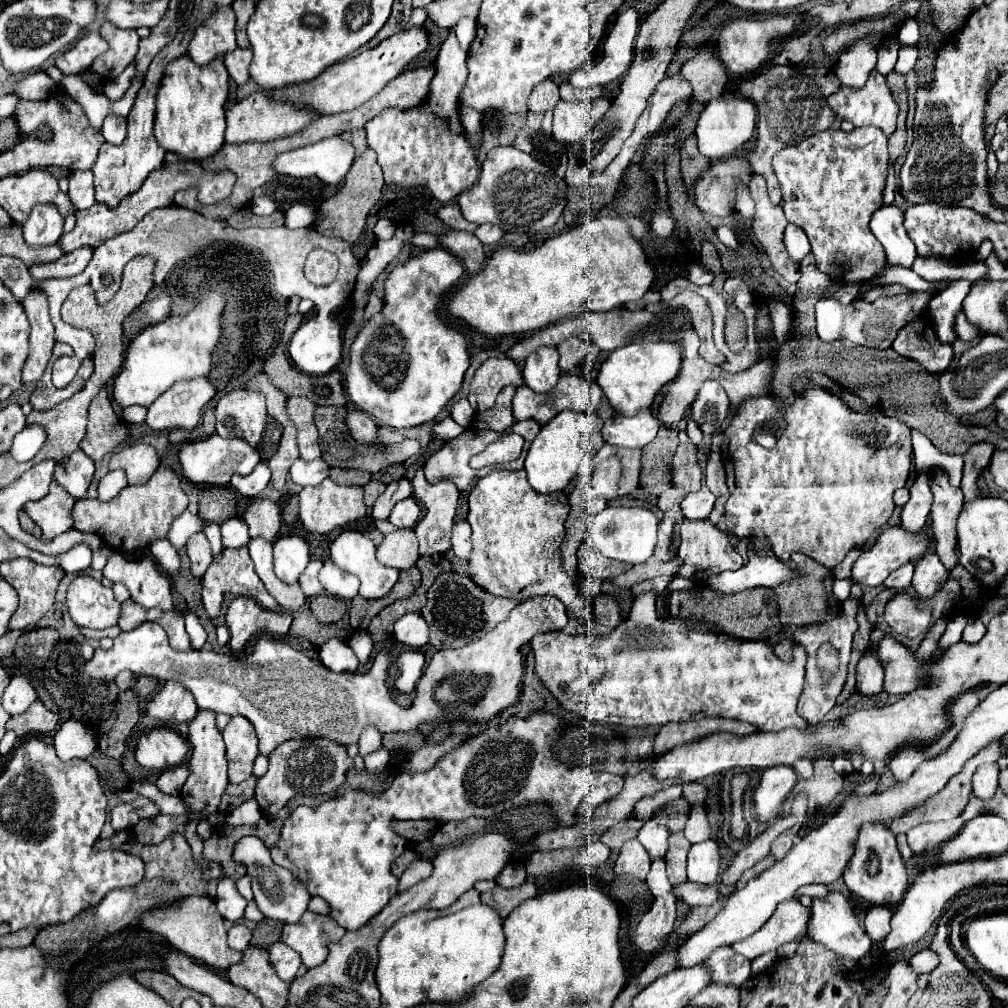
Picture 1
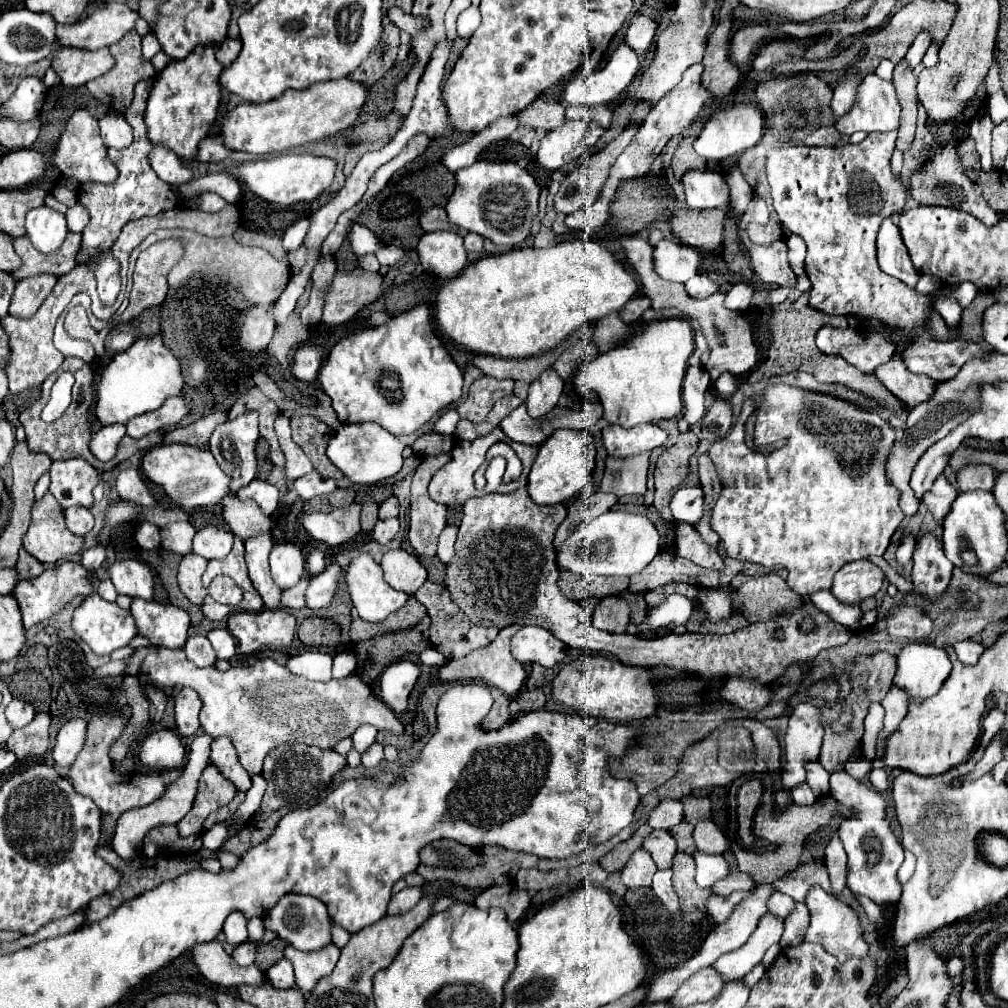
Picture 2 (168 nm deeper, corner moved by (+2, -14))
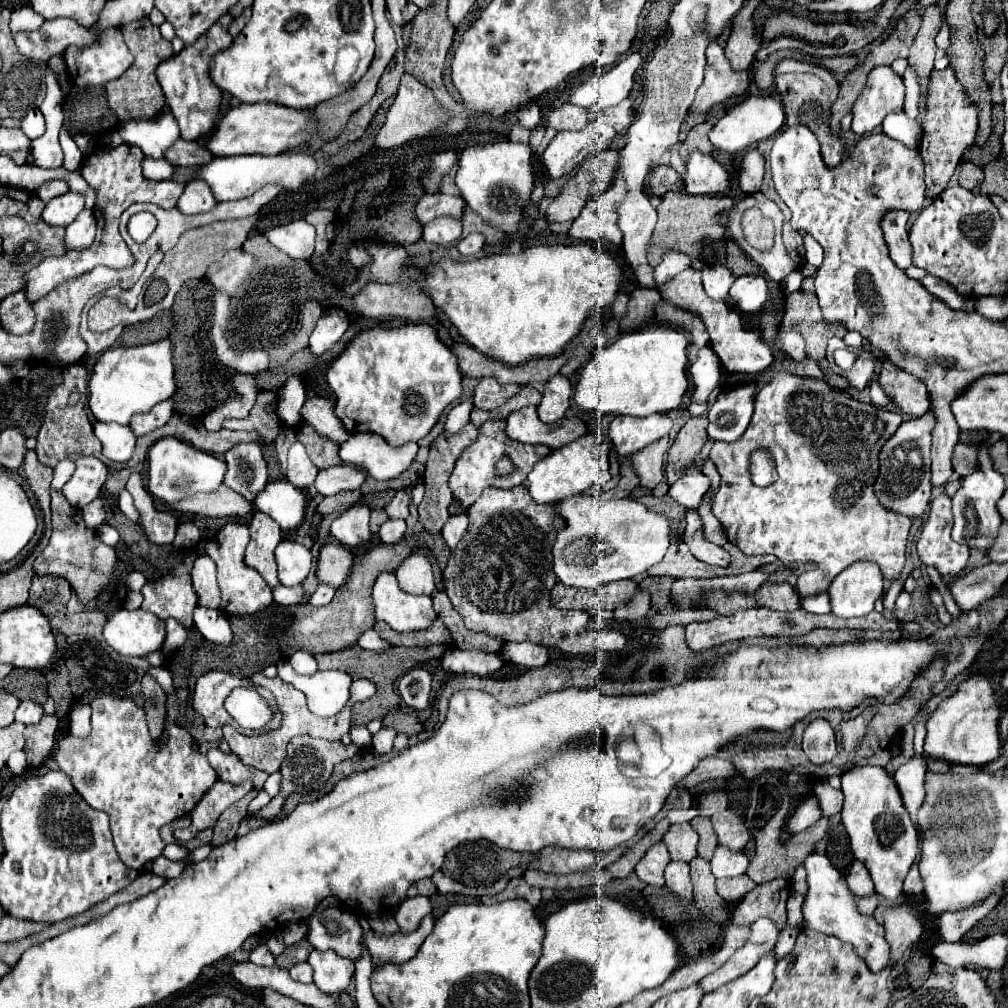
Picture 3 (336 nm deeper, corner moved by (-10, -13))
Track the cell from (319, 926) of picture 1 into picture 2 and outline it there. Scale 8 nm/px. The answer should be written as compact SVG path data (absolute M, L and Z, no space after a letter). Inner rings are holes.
M331 944L323 950L301 952L301 950L295 950L293 946L287 946L285 958L295 968L295 978L297 978L299 990L311 992L321 978L325 978L333 972L333 968L339 960L339 948L335 944Z

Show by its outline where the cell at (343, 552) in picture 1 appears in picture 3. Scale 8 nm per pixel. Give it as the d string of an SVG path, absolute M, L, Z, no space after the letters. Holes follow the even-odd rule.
M381 573L373 585L373 601L375 601L375 619L385 621L395 631L415 631L415 629L427 629L433 619L437 617L431 607L431 597L423 595L409 595L403 593L397 585L397 579L393 573Z

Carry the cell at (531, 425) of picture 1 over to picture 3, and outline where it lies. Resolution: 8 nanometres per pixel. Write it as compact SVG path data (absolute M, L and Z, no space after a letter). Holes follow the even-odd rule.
M487 421L481 429L479 429L479 437L473 445L469 445L461 457L457 459L457 465L449 477L449 489L453 493L455 499L461 501L461 505L465 509L469 509L481 495L481 491L485 487L499 487L499 489L511 489L511 487L517 487L517 485L523 485L523 481L527 479L529 471L533 469L533 465L537 461L541 461L545 455L551 453L551 449L547 449L545 445L525 445L525 443L519 443L519 441L513 441L507 437L505 433L505 421ZM537 449L537 453L535 453ZM507 453L513 463L517 465L517 471L513 475L507 475L507 477L495 477L495 463L497 459ZM535 455L537 455L537 461L535 461Z

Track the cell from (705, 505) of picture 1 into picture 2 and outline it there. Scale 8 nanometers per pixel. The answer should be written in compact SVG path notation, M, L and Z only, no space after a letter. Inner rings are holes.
M689 472L689 476L681 482L677 492L671 498L671 512L675 520L697 524L703 514L703 490L699 484L699 476Z

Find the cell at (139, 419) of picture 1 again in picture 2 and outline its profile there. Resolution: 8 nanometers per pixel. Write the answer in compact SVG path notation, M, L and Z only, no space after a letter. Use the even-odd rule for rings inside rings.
M111 424L111 426L105 426L97 432L93 432L91 454L95 458L99 458L101 462L109 462L115 456L117 446L123 436L125 436L125 424Z

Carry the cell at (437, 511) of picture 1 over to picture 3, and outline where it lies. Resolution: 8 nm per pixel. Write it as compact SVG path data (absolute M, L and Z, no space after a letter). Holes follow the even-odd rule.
M467 423L457 435L439 437L439 439L431 445L431 449L429 449L429 459L427 459L427 465L425 465L425 467L427 467L427 469L425 469L425 497L423 497L421 505L417 507L417 511L419 511L419 521L421 521L421 525L423 525L425 531L429 531L429 533L441 533L445 521L449 519L449 511L447 511L447 509L449 509L449 505L451 505L453 495L451 495L451 491L449 491L447 479L449 479L449 475L451 475L451 471L453 471L453 467L455 467L457 457L459 457L459 455L463 453L463 449L467 449L475 439L477 439L477 429L475 429L471 423Z

